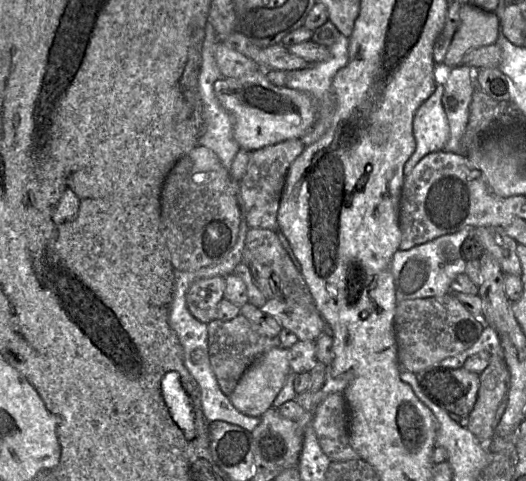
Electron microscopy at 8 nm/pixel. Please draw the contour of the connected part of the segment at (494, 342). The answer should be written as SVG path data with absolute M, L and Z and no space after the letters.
M483 314L480 322L483 326L483 331L479 339L467 350L462 353L444 359L439 364L449 368L461 368L464 366L466 360L480 352L486 351L490 354L490 362L488 367L480 374L480 386L478 397L474 408L469 414L469 423L467 429L483 444L490 441L494 435L498 423L500 422L505 409L508 404L509 390L510 390L510 374L505 363L504 352L501 341L497 332L488 324Z

